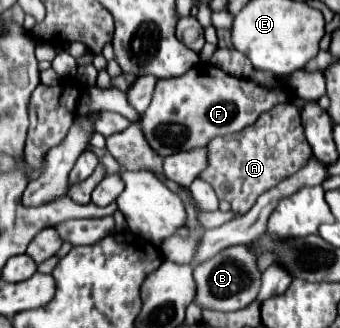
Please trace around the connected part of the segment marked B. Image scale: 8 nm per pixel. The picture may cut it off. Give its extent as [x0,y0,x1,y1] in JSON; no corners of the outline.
[194,245,260,311]

